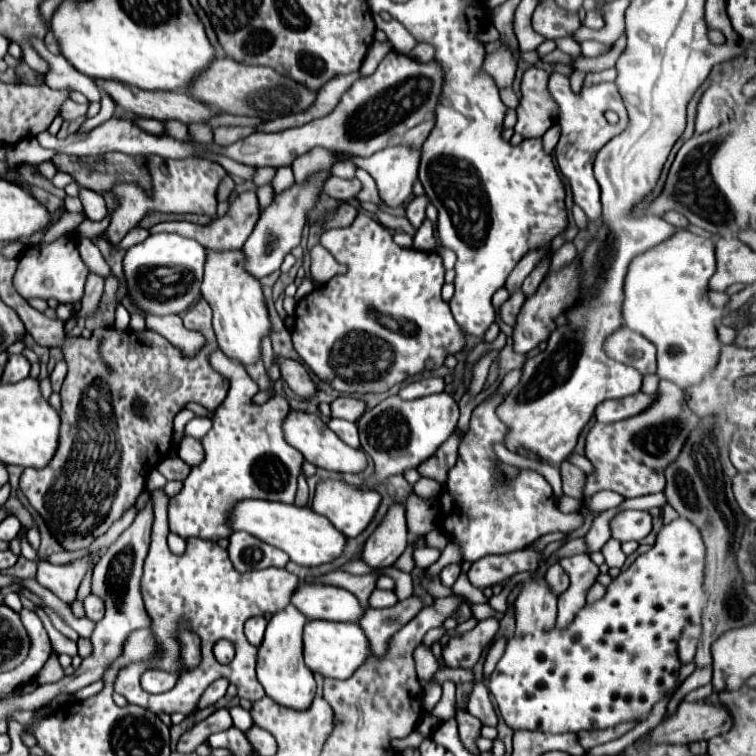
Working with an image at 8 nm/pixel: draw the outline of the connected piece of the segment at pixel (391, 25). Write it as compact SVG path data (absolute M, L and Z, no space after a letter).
M375 14L373 18L375 18L377 28L387 34L387 38L395 50L399 50L403 54L409 54L413 50L413 46L417 42L413 42L413 36L409 36L409 32L397 20L383 20L379 14Z

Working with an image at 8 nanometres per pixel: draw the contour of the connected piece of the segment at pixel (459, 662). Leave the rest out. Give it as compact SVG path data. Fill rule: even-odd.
M489 616L481 622L477 622L477 626L461 636L453 636L449 638L449 642L443 646L443 660L449 668L471 668L483 648L495 638L499 630L499 622L495 616Z

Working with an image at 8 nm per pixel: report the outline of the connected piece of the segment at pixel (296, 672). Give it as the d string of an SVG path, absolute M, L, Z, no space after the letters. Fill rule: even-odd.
M293 604L273 614L273 618L267 624L267 632L265 632L263 644L259 646L259 656L257 656L257 678L265 688L267 696L281 706L289 706L297 710L309 708L315 696L315 678L303 660L305 624L307 624L307 616L301 610L297 610Z

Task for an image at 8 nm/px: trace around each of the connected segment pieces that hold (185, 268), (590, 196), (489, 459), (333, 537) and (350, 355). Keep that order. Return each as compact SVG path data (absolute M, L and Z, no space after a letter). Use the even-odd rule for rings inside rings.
M151 234L145 242L127 250L125 278L133 304L153 314L179 314L187 310L199 296L205 266L205 248L191 238L179 234Z
M551 74L549 76L549 94L555 100L559 108L559 126L561 126L561 138L555 148L555 158L559 164L561 174L565 174L575 204L579 204L587 216L587 220L597 220L601 216L600 187L593 176L593 160L597 152L613 138L613 134L619 134L623 126L629 124L629 116L625 110L625 104L621 100L621 94L617 90L615 82L599 82L593 86L583 86L581 92L573 92L569 78L563 74ZM605 110L611 110L619 116L617 124L611 124L605 120Z
M507 392L493 394L481 402L471 416L471 426L463 434L457 464L449 470L447 482L439 494L443 530L459 546L463 560L477 562L489 554L509 554L529 546L535 538L549 532L571 532L581 526L579 512L563 514L555 500L549 482L537 472L517 468L517 476L505 482L499 470L499 458L493 450L495 444L505 444L509 428L497 416L497 406L505 400Z
M243 500L237 504L233 512L233 530L249 532L263 542L283 550L289 558L301 566L321 566L333 562L345 552L347 538L321 514L311 508L299 508L295 504L269 502L269 500Z
M359 214L355 218L355 222L347 228L331 228L327 230L323 236L321 236L321 246L325 246L333 258L347 266L347 272L343 274L337 274L333 276L327 284L315 288L311 294L307 294L303 300L299 300L297 308L295 308L295 328L293 328L293 346L297 350L297 354L301 356L301 360L321 378L325 380L327 384L331 384L333 390L337 392L343 392L343 394L367 394L367 392L383 392L383 390L389 390L393 384L399 384L403 382L407 376L413 376L413 374L419 374L419 372L425 372L425 370L431 370L431 368L437 368L443 364L445 356L447 354L455 354L459 350L465 348L465 336L461 334L461 328L457 326L451 310L449 310L449 304L441 298L441 286L443 286L443 274L445 274L445 268L443 268L443 262L441 262L441 256L437 252L421 252L421 250L413 250L413 248L401 248L393 242L391 238L391 232L381 226L377 220L365 216L365 214Z

